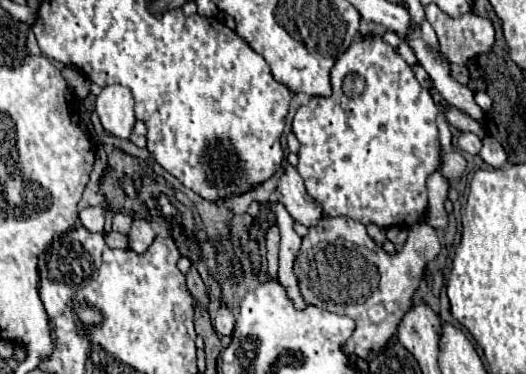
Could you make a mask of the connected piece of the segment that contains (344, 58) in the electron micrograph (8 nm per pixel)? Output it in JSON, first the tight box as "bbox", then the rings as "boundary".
{"bbox":[293,34,441,228],"boundary":[[[359,34],[353,40],[353,44],[337,58],[337,64],[333,66],[331,86],[333,86],[331,98],[311,98],[309,104],[301,106],[293,118],[293,134],[297,136],[297,140],[301,144],[297,170],[299,170],[301,178],[305,180],[307,192],[323,204],[325,214],[331,218],[347,216],[347,218],[357,220],[361,224],[377,224],[381,228],[391,228],[391,226],[409,228],[415,222],[421,222],[425,218],[425,210],[427,210],[427,186],[425,186],[425,182],[441,164],[441,160],[439,160],[439,134],[437,134],[437,108],[435,108],[431,94],[421,88],[421,84],[417,82],[417,78],[413,74],[413,68],[399,56],[397,48],[385,44],[385,40],[379,34],[367,34],[367,36]]]}

